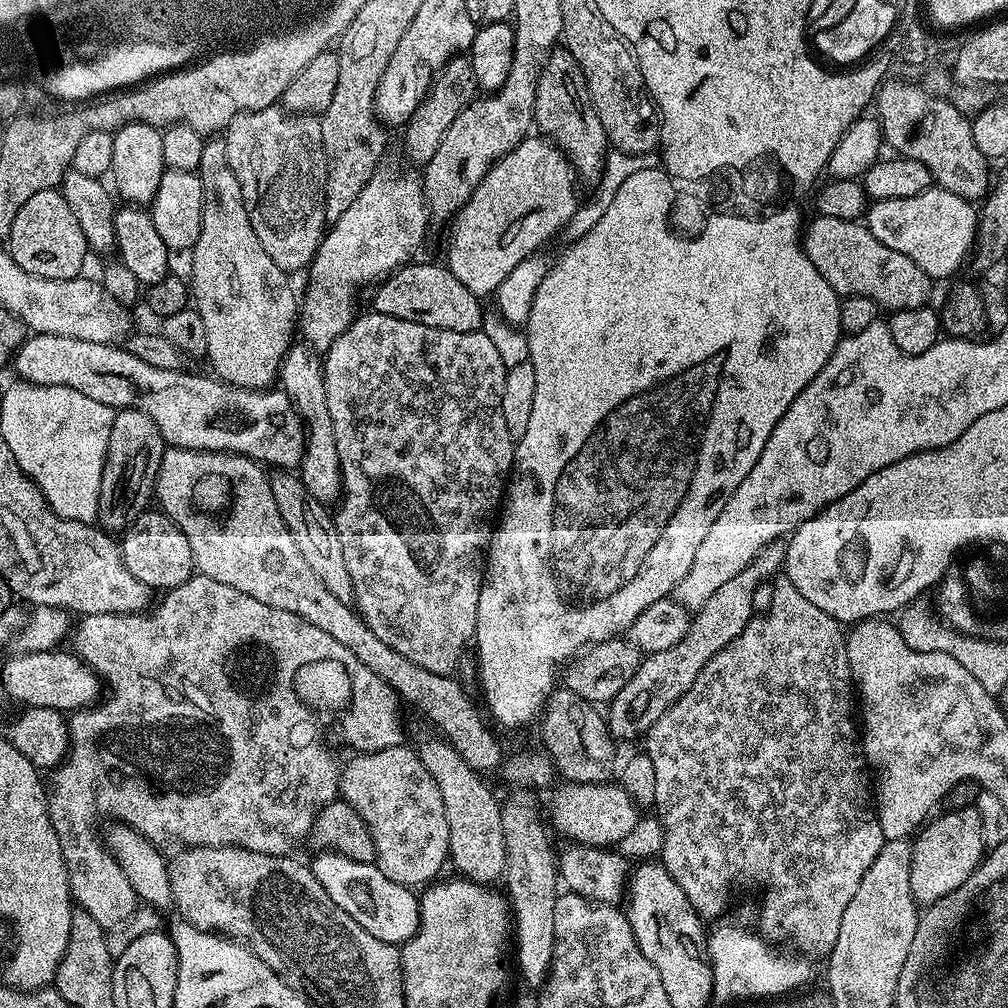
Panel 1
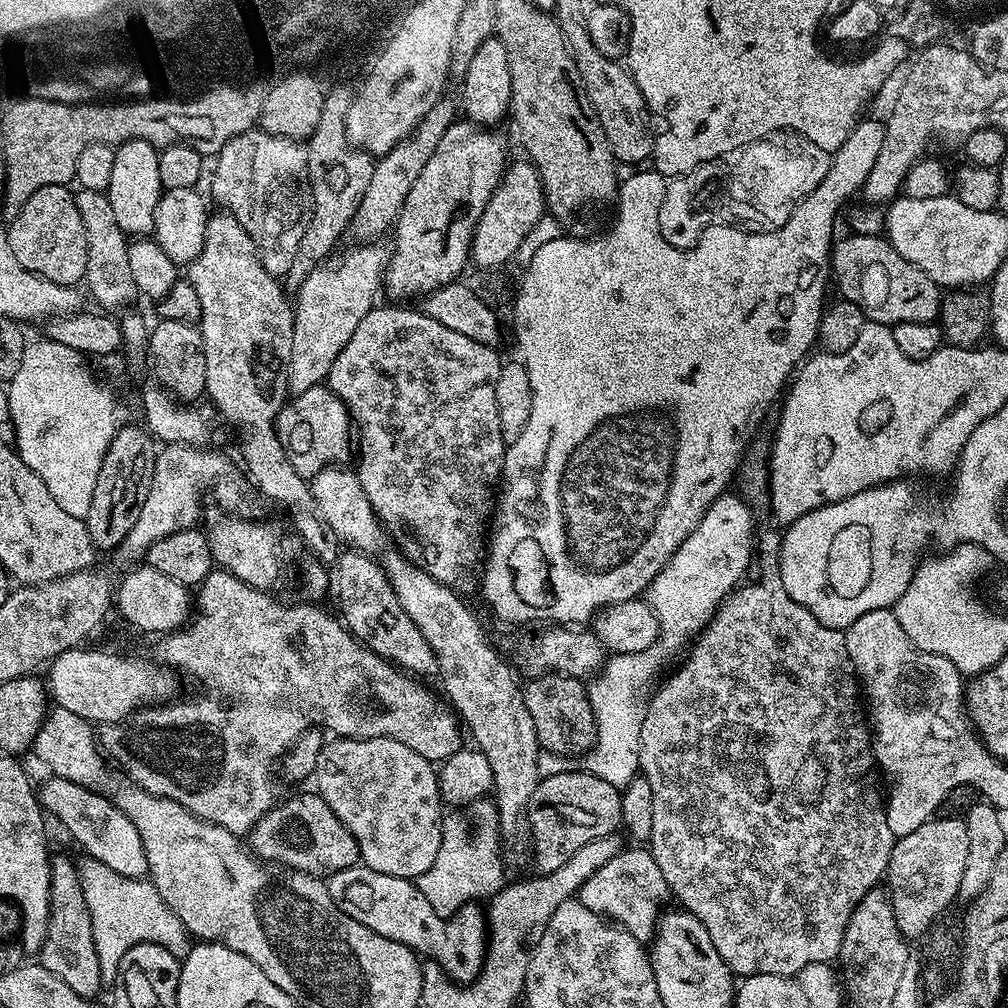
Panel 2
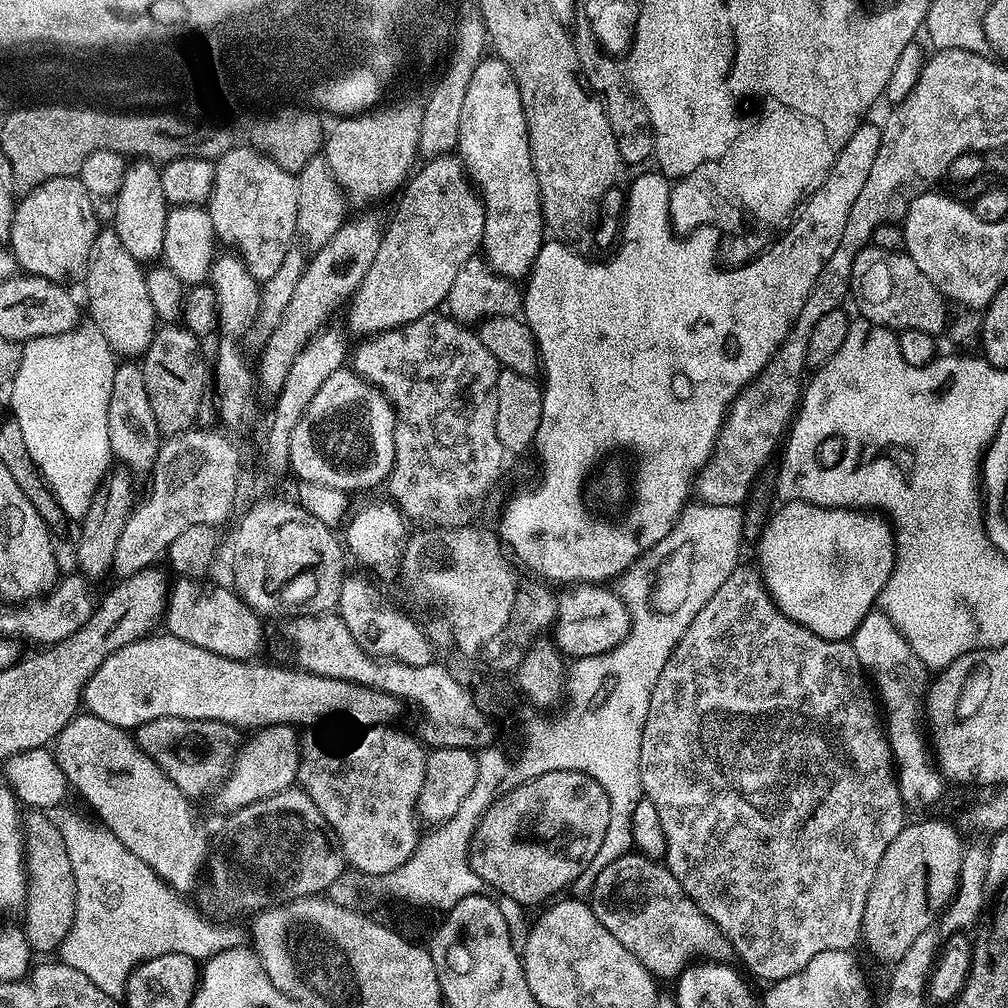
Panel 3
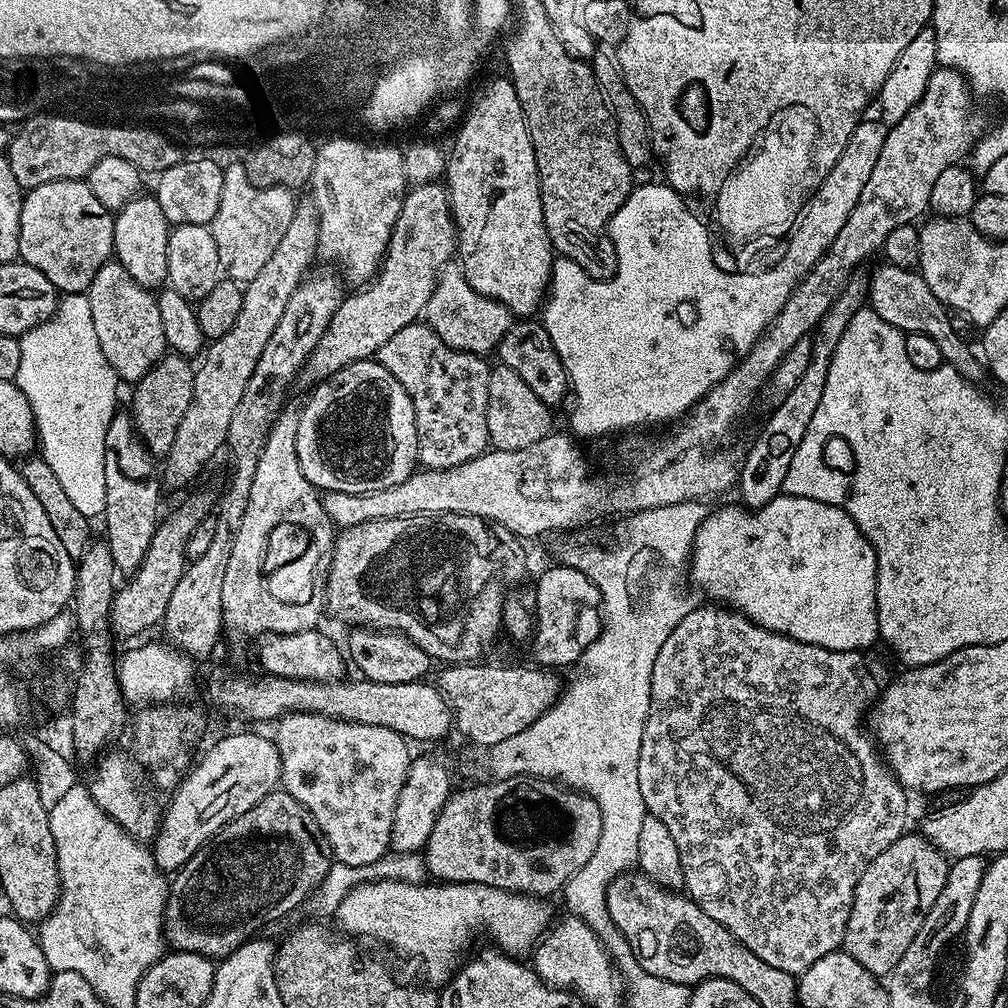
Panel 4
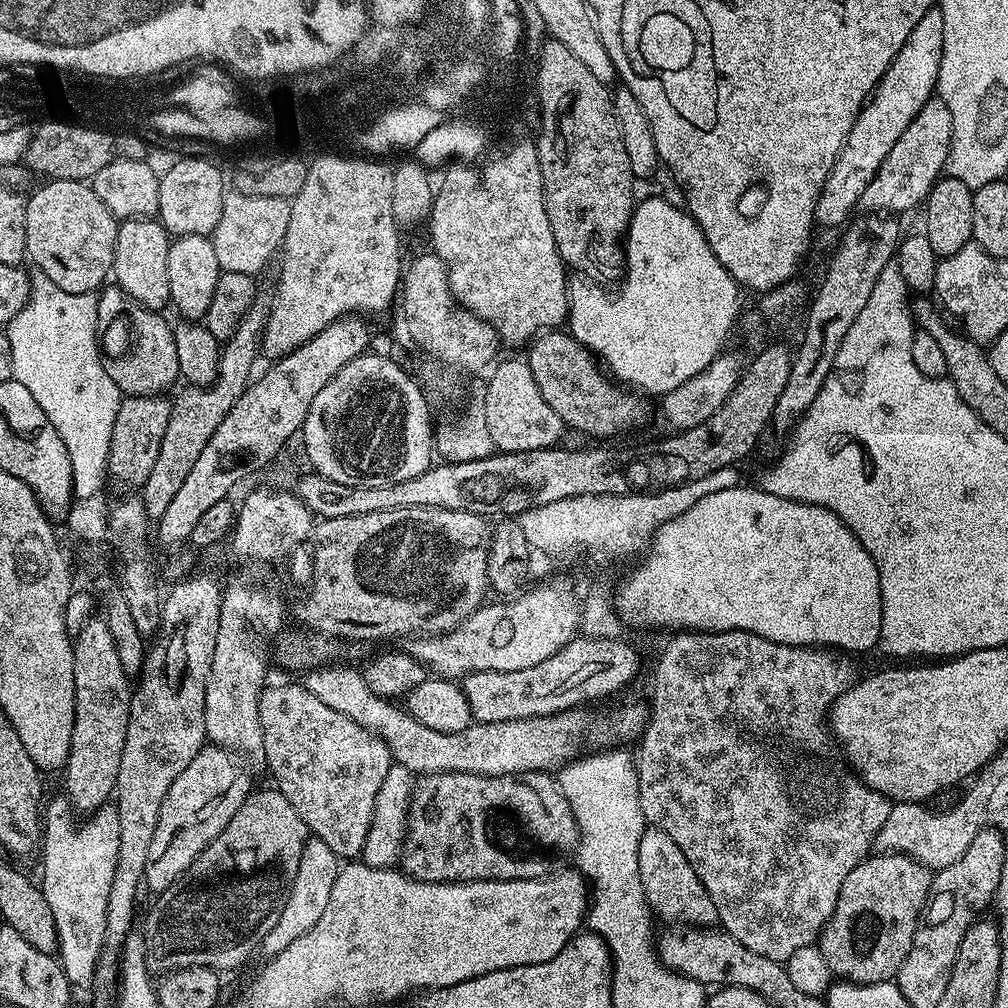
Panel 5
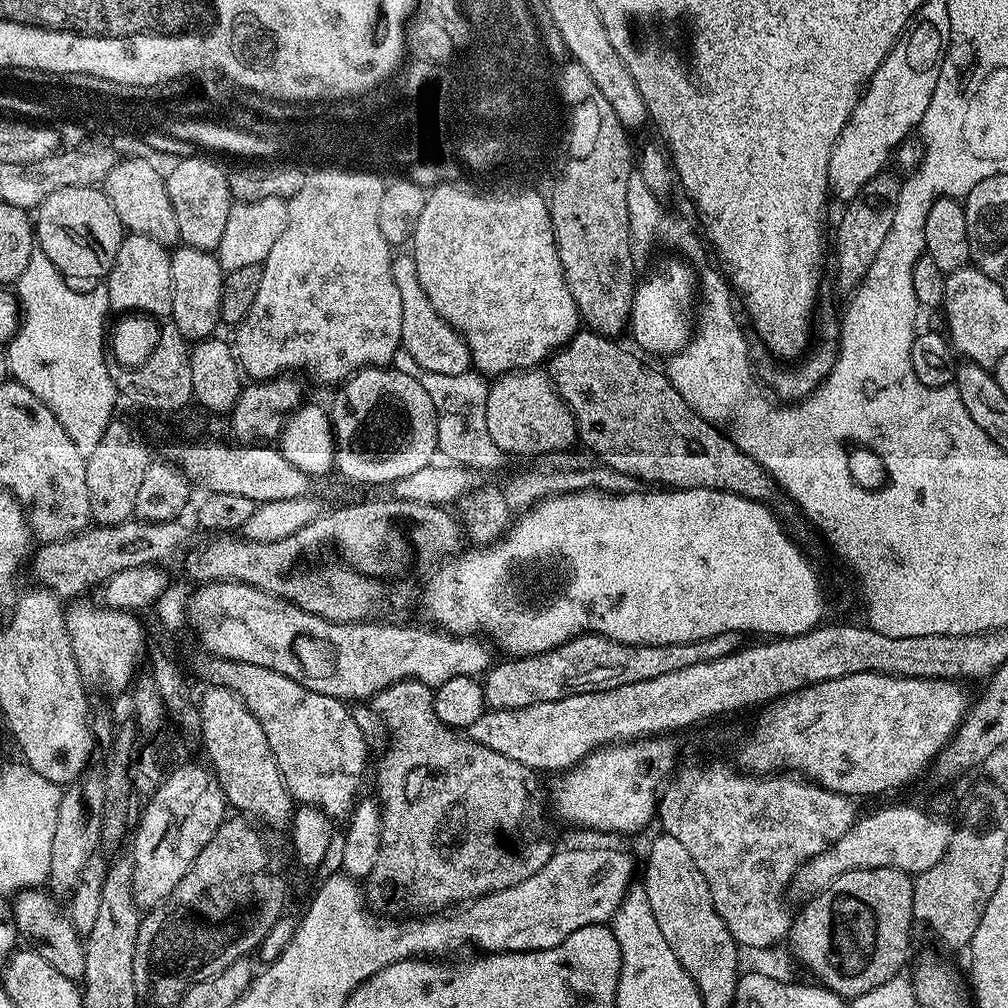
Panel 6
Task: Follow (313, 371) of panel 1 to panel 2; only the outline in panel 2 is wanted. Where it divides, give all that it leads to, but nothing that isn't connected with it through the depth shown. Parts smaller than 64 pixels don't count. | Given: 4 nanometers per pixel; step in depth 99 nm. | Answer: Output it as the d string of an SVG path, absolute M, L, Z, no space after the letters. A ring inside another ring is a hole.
M333 466L323 468L318 475L311 477L312 503L321 520L328 525L328 531L333 537L345 540L345 545L365 554L376 554L380 543L386 537L385 529L376 512L370 506L362 486L356 478L356 473L348 466Z

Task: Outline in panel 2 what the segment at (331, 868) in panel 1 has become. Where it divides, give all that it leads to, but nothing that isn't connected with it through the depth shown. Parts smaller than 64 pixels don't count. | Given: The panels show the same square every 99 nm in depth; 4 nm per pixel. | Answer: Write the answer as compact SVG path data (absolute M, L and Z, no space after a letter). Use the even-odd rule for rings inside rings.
M363 866L338 870L327 877L326 883L332 901L346 914L350 914L354 922L362 922L362 926L374 930L374 934L382 934L394 942L402 942L421 957L431 958L456 983L470 984L484 969L484 957L488 955L489 950L489 934L486 912L479 903L463 904L453 916L445 918L439 916L434 906L430 906L430 902L426 902L422 890L417 888L413 881L390 874L378 874L378 870Z

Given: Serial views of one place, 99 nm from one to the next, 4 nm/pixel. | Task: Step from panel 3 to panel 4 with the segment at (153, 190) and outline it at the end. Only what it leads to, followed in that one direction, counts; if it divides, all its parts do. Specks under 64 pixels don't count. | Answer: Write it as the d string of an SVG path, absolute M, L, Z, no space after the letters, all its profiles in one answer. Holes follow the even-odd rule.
M141 194L135 196L126 206L115 213L112 221L114 226L114 242L112 250L114 259L138 282L138 286L149 290L159 290L168 284L168 233L170 225L166 214L162 214L162 206L158 206L155 195Z

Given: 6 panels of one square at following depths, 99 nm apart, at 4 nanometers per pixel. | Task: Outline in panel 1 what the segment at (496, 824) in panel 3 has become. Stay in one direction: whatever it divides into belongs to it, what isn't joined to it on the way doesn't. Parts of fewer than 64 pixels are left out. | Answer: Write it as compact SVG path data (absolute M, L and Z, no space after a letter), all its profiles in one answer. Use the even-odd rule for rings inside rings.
M619 783L561 784L561 788L552 796L551 827L556 827L562 835L569 836L569 841L587 842L593 846L614 846L636 825L638 805Z

